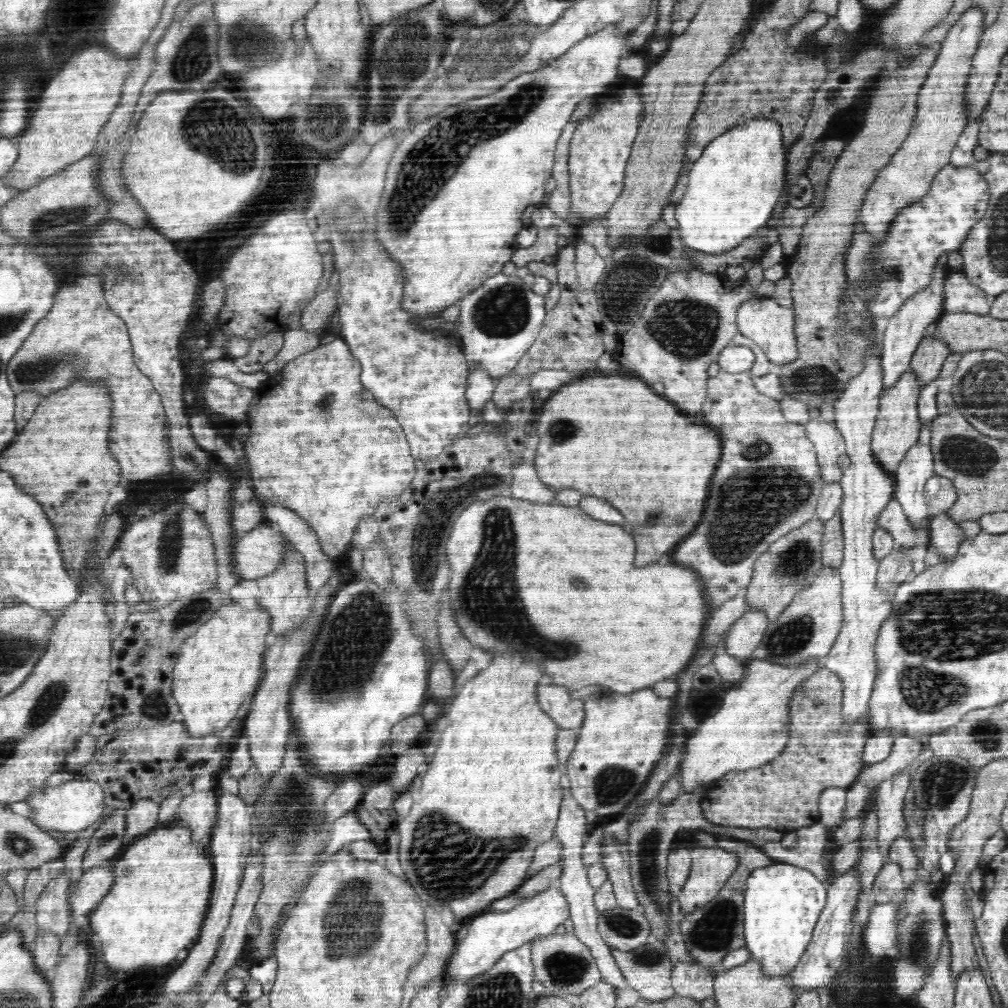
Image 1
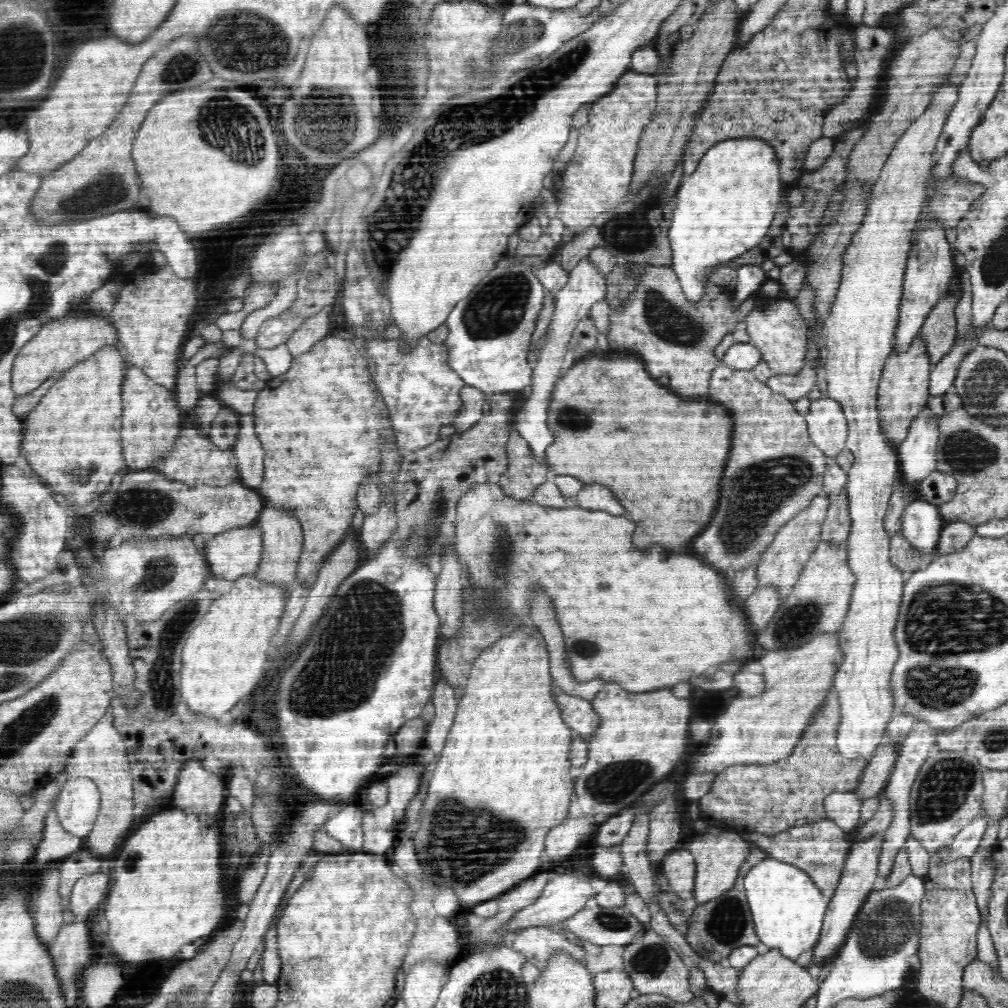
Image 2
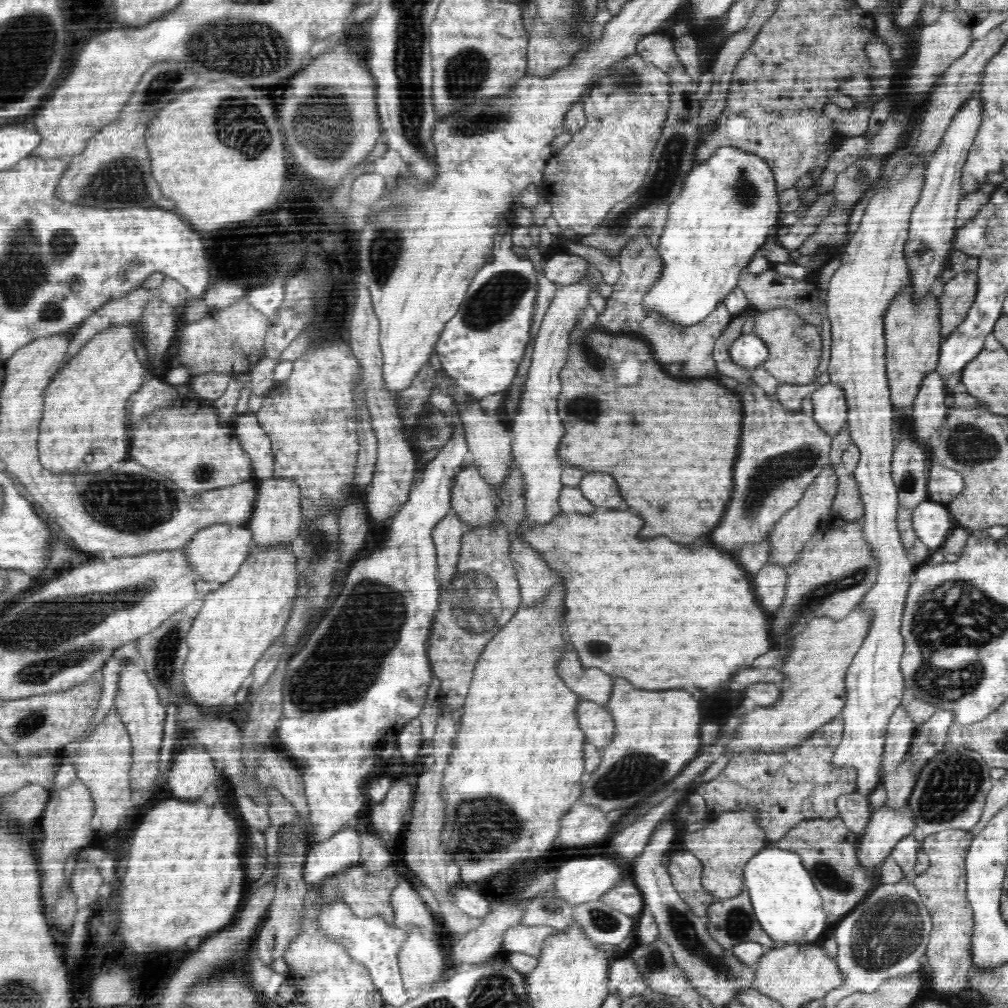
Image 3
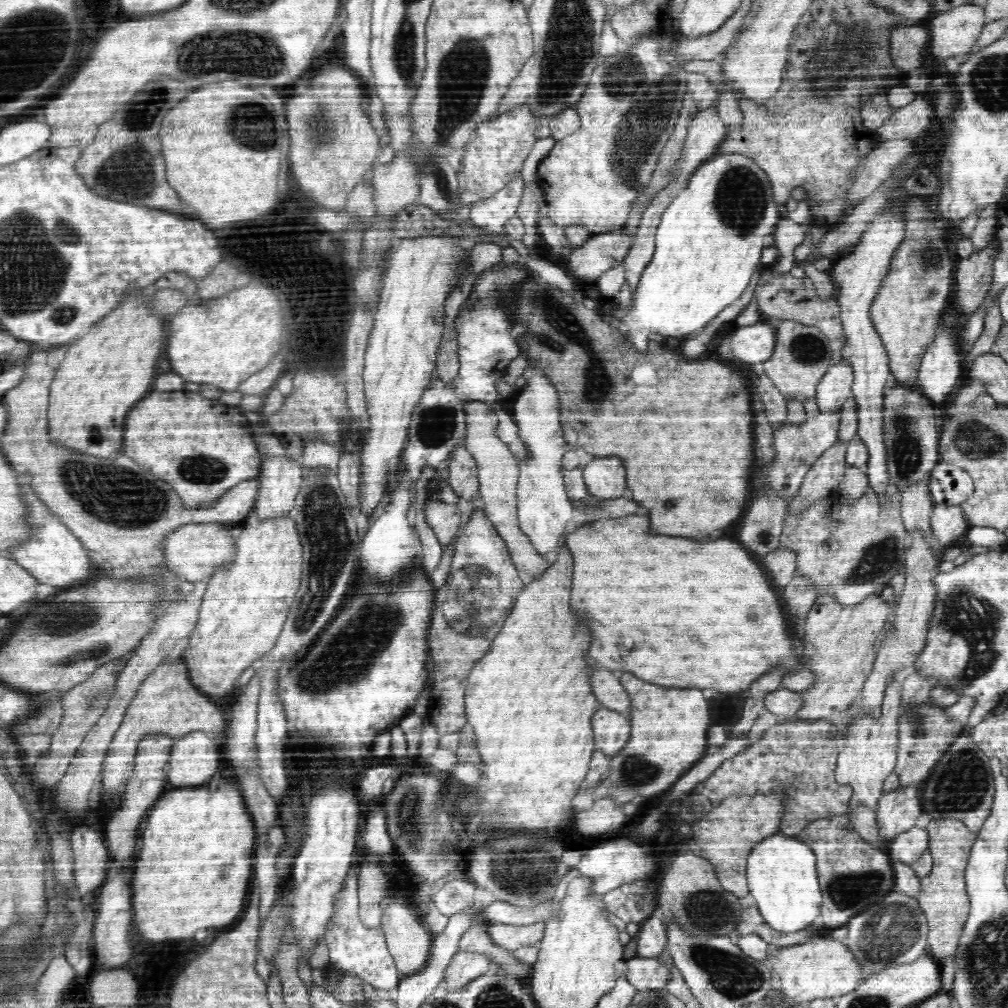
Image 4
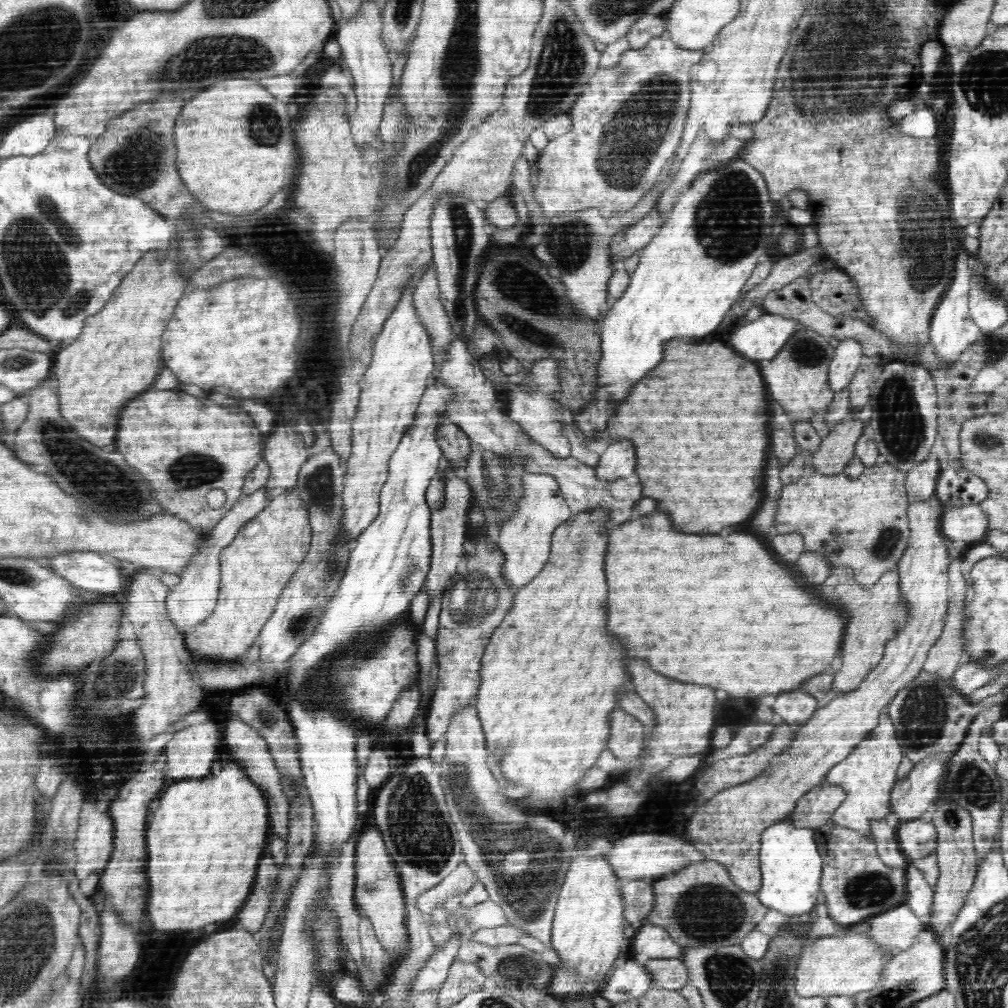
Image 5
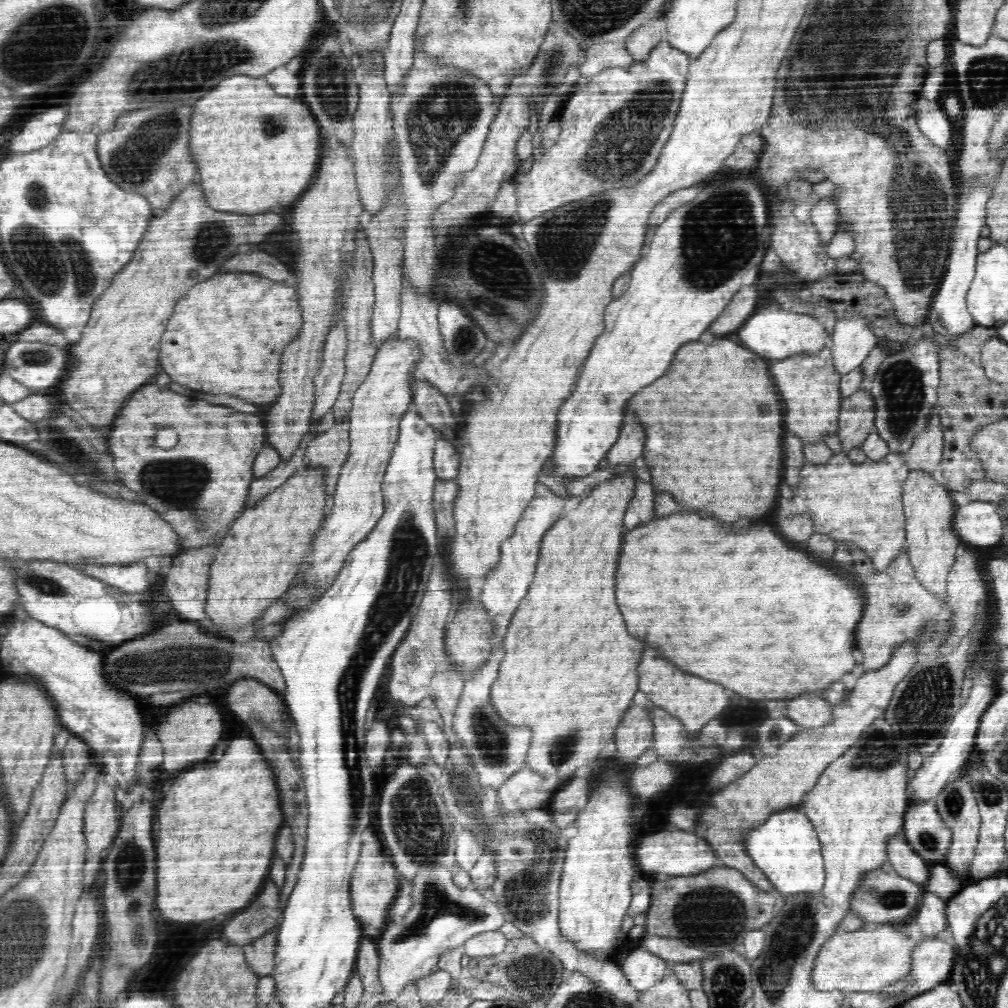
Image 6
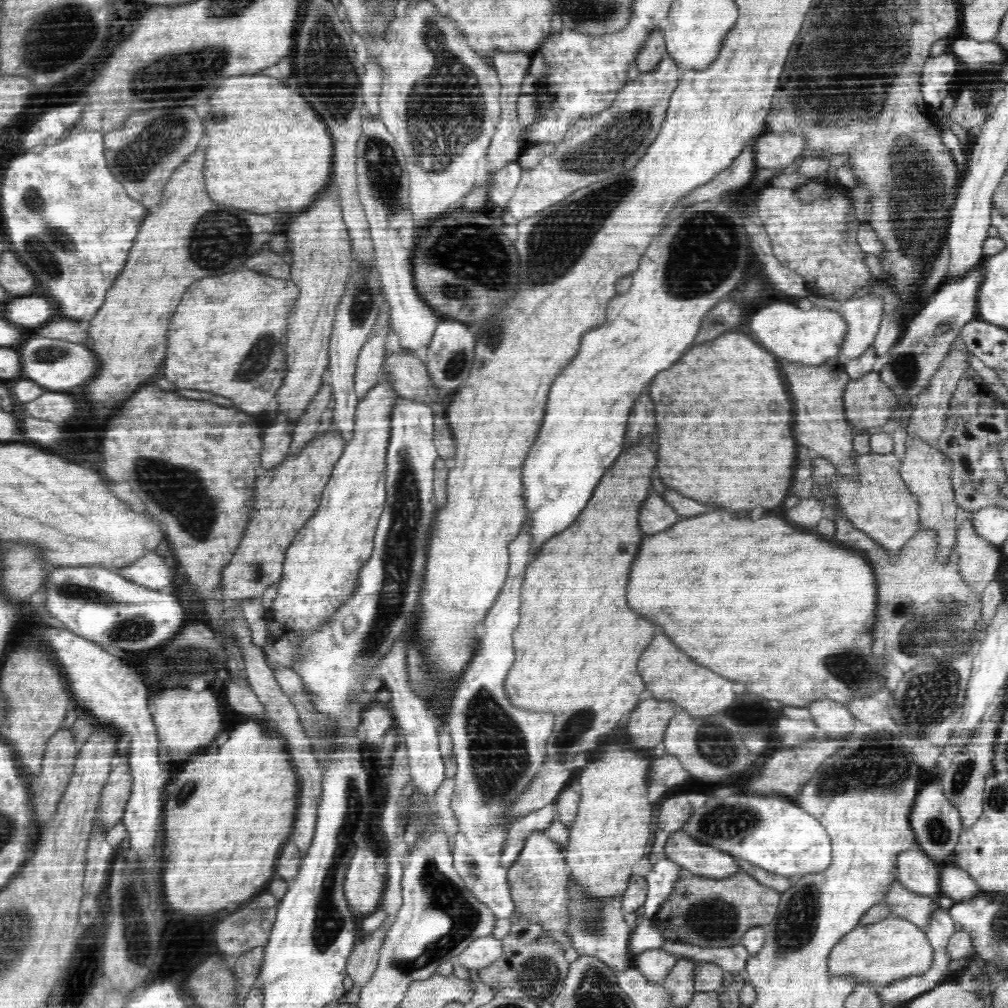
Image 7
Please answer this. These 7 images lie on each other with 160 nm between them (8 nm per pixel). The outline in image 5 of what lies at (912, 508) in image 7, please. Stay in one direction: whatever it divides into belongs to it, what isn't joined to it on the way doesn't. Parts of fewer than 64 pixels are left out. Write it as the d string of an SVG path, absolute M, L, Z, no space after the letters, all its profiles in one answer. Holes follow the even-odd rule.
M810 462L803 467L802 478L798 482L784 485L782 492L778 496L778 508L776 508L776 514L774 514L774 528L777 534L790 534L790 532L798 533L802 535L804 541L805 552L821 552L821 554L828 554L825 556L827 563L832 569L840 566L847 566L853 570L853 574L856 574L857 582L864 588L872 587L875 584L880 583L880 578L886 571L896 568L899 560L902 558L904 551L909 544L909 522L906 516L908 502L907 502L907 490L905 487L906 473L898 470L897 467L890 466L890 463L886 462L881 466L865 467L864 472L860 474L860 478L852 480L848 478L843 471L839 471L838 474L822 474L821 471L814 470Z

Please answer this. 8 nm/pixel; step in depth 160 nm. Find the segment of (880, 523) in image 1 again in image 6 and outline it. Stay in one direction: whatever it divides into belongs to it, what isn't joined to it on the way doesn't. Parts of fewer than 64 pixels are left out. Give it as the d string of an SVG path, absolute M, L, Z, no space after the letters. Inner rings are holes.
M970 501L965 506L958 506L953 518L957 536L975 546L1000 544L1005 527L994 502Z

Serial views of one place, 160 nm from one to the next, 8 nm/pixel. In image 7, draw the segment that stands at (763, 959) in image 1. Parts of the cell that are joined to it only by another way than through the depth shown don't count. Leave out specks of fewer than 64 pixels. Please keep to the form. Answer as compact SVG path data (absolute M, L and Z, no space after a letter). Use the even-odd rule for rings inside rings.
M718 788L704 808L694 810L692 818L686 822L684 832L696 838L698 842L704 842L715 849L730 853L736 859L744 860L752 865L761 866L764 870L788 876L796 882L806 874L820 875L828 866L832 858L831 840L826 829L808 814L794 800L786 799L776 795L752 795L732 794L730 788Z

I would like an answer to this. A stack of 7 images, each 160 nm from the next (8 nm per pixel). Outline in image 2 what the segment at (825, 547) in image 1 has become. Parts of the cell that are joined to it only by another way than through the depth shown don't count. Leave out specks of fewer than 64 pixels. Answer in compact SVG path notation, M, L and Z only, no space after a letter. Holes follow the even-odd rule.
M845 490L832 499L830 508L827 510L826 520L821 528L821 542L842 544L844 540L847 540L851 529L848 503Z

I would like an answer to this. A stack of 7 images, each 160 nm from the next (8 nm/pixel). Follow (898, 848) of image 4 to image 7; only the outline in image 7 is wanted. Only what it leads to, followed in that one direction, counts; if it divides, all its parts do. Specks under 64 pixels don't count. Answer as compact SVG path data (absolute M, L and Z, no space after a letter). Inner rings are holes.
M940 780L922 788L916 798L909 822L912 824L913 833L916 834L917 846L932 859L943 862L946 856L952 856L963 826L959 810L944 797Z

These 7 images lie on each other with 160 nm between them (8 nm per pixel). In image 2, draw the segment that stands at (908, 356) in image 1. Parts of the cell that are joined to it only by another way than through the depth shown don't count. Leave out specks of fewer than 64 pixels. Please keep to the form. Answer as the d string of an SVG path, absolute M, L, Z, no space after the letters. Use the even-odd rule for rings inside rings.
M926 212L927 219L918 222L918 228L914 234L914 244L912 244L907 258L907 269L904 277L904 284L902 289L902 306L898 312L898 320L895 330L895 347L898 351L907 350L910 342L914 342L914 338L919 336L920 329L924 324L928 315L934 309L934 306L939 304L939 301L948 292L948 285L952 278L954 278L954 261L952 259L952 248L946 239L945 224L938 218L929 218L929 213Z

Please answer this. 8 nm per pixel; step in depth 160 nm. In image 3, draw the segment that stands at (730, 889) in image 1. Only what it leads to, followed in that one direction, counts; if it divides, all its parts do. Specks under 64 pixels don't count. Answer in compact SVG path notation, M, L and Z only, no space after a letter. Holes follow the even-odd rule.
M746 890L732 898L714 901L707 908L706 930L725 949L740 942L758 942L767 953L778 944L772 940L758 923L751 898Z

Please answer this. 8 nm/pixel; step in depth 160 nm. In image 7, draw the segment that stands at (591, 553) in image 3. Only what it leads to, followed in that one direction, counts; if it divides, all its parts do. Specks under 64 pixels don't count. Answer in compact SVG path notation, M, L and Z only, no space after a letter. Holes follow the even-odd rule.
M716 510L716 512L710 512L710 514L700 514L700 516L694 516L694 518L688 518L688 520L682 520L682 522L676 522L676 524L674 524L674 526L670 526L670 528L668 528L668 530L664 530L664 532L658 532L658 534L654 534L654 536L646 536L646 542L642 542L642 550L638 550L638 558L636 558L636 560L634 560L634 570L630 570L630 610L634 610L634 612L636 612L636 614L642 614L642 618L654 618L654 622L658 622L658 628L662 628L662 632L664 632L664 634L670 634L670 638L674 638L674 642L678 642L678 646L682 646L682 650L686 650L686 654L690 654L690 658L694 658L694 662L702 662L702 666L706 666L706 668L710 668L710 670L714 670L714 672L716 672L716 674L722 674L722 676L724 676L724 678L730 678L730 680L734 680L734 682L742 682L742 684L744 684L744 686L746 686L746 690L750 690L750 692L756 692L756 694L764 694L764 698L768 698L768 700L774 700L774 698L776 698L776 700L780 700L780 702L781 702L781 703L782 703L782 702L784 702L784 705L786 705L786 706L790 706L790 707L804 707L804 708L806 708L806 707L807 707L807 706L810 706L810 705L812 705L812 704L813 704L813 702L814 702L814 701L820 701L820 700L826 700L826 699L830 699L830 700L831 700L831 701L836 701L836 702L839 702L839 703L840 703L840 704L845 704L845 705L849 705L849 704L850 704L850 701L852 701L852 700L853 700L853 698L854 698L854 697L862 697L862 696L856 696L856 694L870 694L870 692L876 692L876 690L878 690L878 688L880 688L880 686L884 686L884 674L882 674L882 670L880 670L880 668L872 668L872 666L878 666L878 662L876 662L876 658L874 658L874 656L872 656L872 654L870 654L870 650L872 650L872 640L874 640L874 638L872 638L872 628L874 628L874 622L876 622L876 617L875 617L875 614L876 614L876 582L874 582L874 577L875 577L875 574L874 574L874 570L872 570L872 568L870 568L870 566L868 566L868 562L866 562L866 560L864 560L864 558L862 558L862 556L858 556L858 554L854 554L854 552L850 552L850 550L844 550L844 548L840 548L840 546L836 546L836 544L832 544L832 542L828 542L828 540L820 540L820 538L818 538L818 536L816 536L816 534L812 534L812 532L800 532L800 530L796 530L796 528L794 528L794 526L792 526L792 524L788 524L788 522L786 522L786 520L782 520L782 518L778 518L778 516L764 516L764 518L760 518L760 520L738 520L738 518L734 518L734 514L732 514L732 512L728 512L728 510Z

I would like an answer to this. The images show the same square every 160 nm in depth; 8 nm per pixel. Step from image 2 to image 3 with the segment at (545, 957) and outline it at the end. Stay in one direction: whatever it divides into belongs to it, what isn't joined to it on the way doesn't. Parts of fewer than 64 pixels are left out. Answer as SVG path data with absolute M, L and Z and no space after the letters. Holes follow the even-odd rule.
M512 926L502 936L502 951L504 953L522 952L539 958L544 940L555 934L552 927L541 926Z

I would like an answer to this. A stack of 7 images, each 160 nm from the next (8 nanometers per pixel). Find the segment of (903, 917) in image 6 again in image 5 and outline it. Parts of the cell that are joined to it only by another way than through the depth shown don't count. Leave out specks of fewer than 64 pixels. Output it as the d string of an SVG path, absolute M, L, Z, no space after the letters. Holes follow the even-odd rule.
M830 819L827 823L824 823L822 826L816 828L815 831L817 845L820 847L821 859L823 860L823 871L821 874L821 893L823 894L823 904L825 904L826 908L828 909L828 917L836 920L836 923L838 923L838 925L848 927L854 926L858 923L865 922L866 920L868 920L868 918L874 916L875 914L880 914L881 912L884 912L889 908L892 908L894 905L905 902L905 896L907 894L906 869L905 868L893 869L892 867L884 864L884 862L882 862L882 859L877 855L876 846L871 837L868 837L868 835L864 835L862 833L858 833L858 831L856 830L838 826L836 825L836 823L834 823L834 821L832 821L832 819Z

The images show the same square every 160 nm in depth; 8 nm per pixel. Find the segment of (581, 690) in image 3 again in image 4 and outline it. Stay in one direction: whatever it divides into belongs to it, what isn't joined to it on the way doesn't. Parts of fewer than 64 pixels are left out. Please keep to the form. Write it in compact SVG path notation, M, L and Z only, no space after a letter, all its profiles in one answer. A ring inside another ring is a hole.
M594 670L593 678L593 693L602 707L628 716L633 703L622 684L606 670Z

